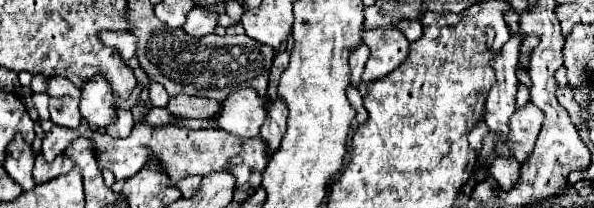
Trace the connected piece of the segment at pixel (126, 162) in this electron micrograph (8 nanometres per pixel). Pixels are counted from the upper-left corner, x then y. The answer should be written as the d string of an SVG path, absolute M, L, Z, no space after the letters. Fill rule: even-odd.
M138 123L132 129L132 135L126 139L114 139L108 133L100 133L100 131L90 131L90 127L80 125L78 129L66 129L60 125L54 125L42 139L42 157L50 163L54 161L56 155L64 153L64 149L78 137L86 137L94 143L94 153L98 157L98 169L110 169L116 177L116 181L122 179L130 179L134 177L146 163L150 163L152 159L156 159L162 167L162 171L168 175L168 179L172 183L180 181L182 177L188 175L198 175L198 177L206 177L212 171L220 171L226 169L226 165L230 165L232 157L242 159L240 165L234 167L234 177L238 181L238 185L250 183L254 187L260 187L262 181L262 171L268 165L266 153L268 147L266 143L256 137L256 139L242 139L236 135L230 135L222 129L184 129L184 127L174 127L174 125L164 125L164 127L154 127L150 123Z

